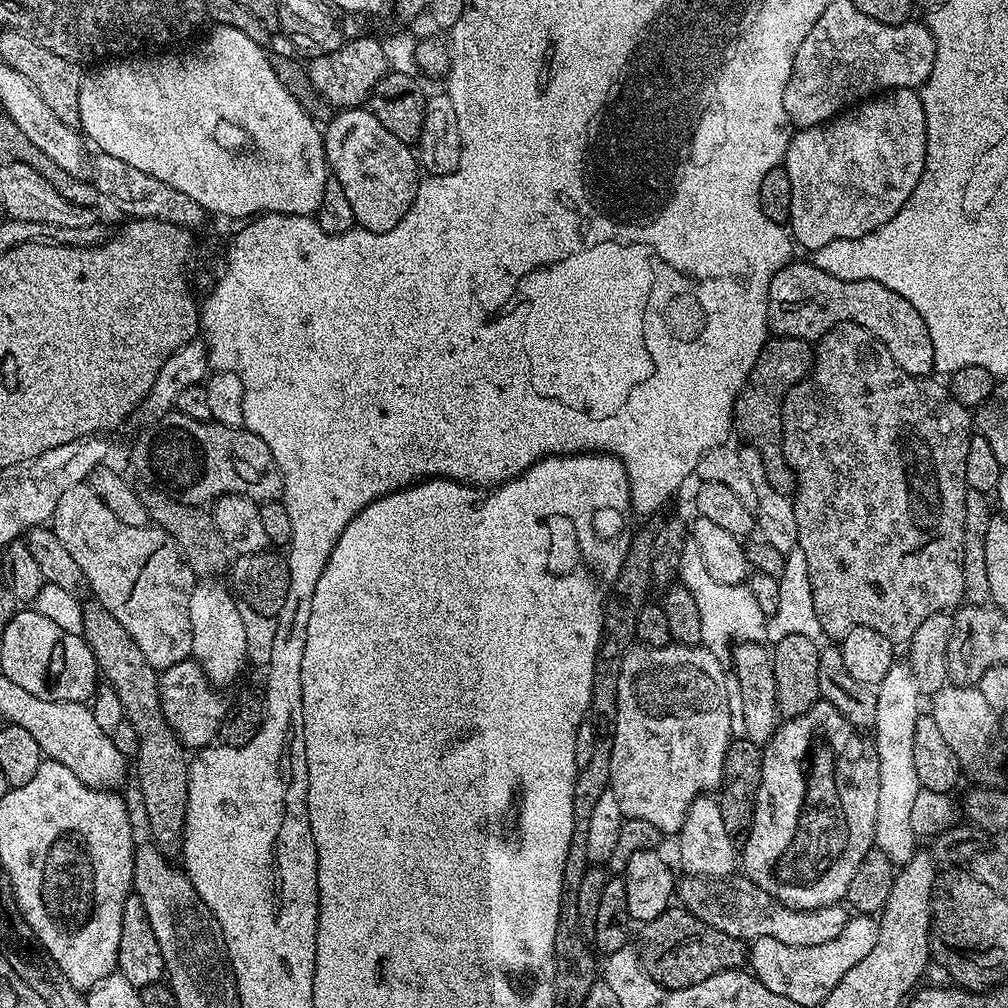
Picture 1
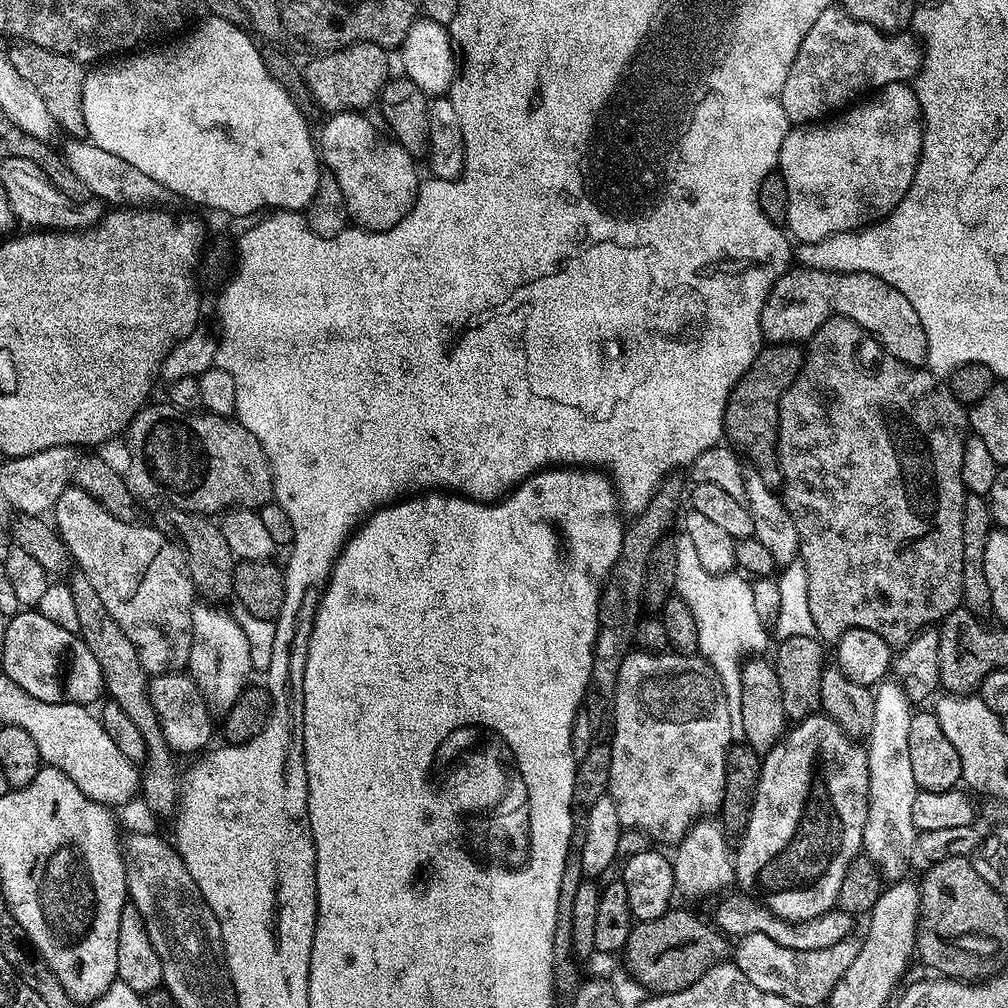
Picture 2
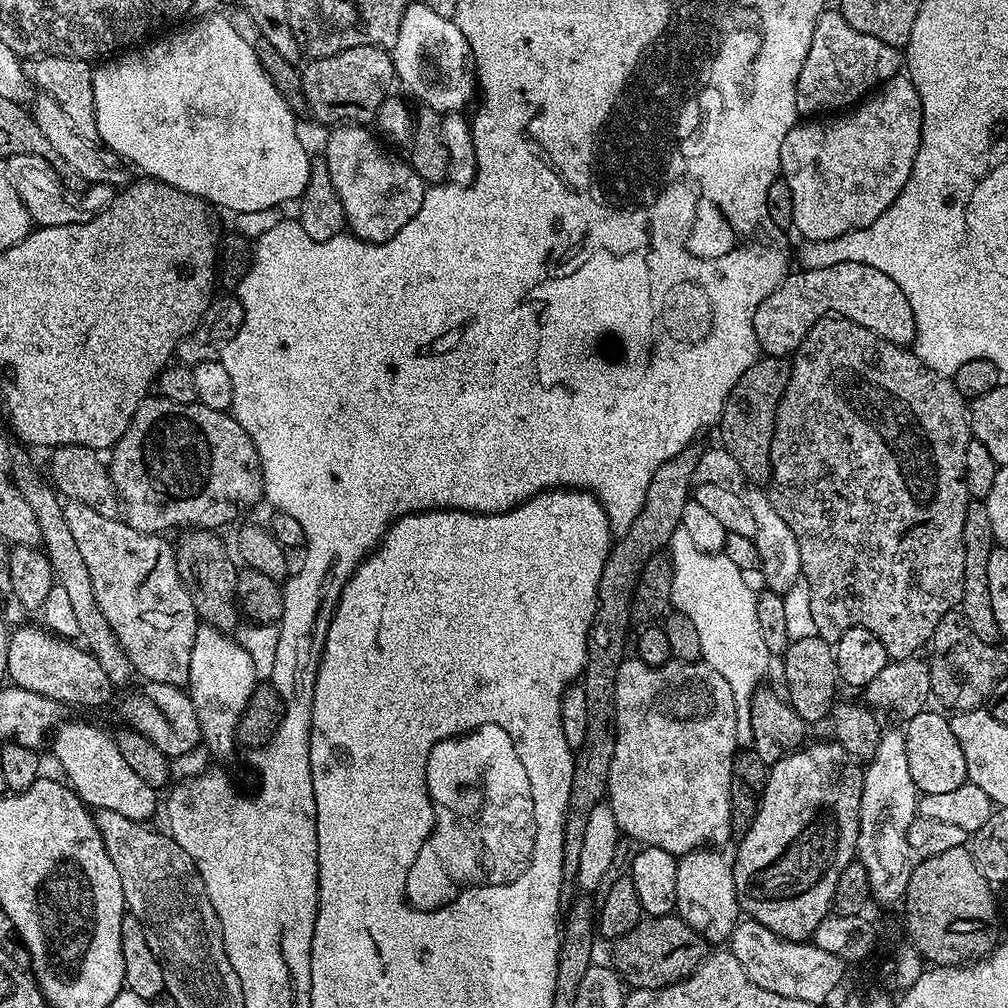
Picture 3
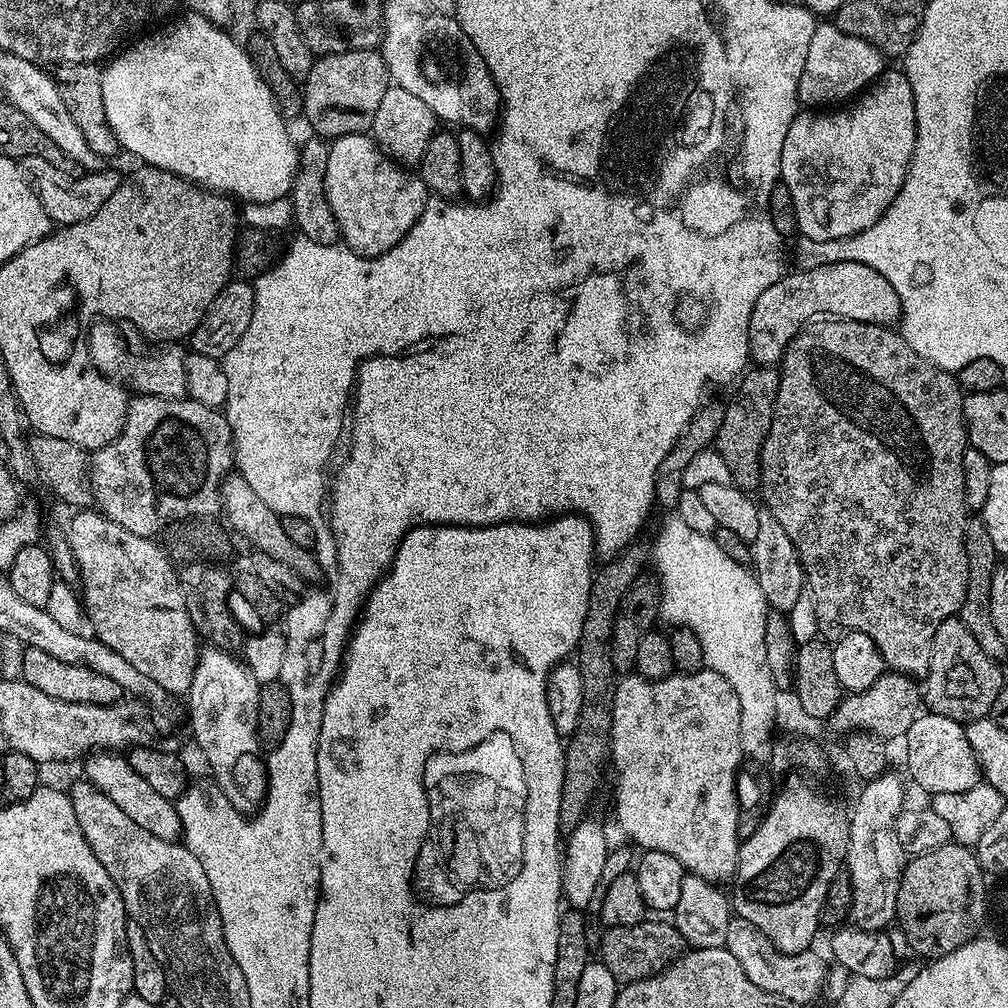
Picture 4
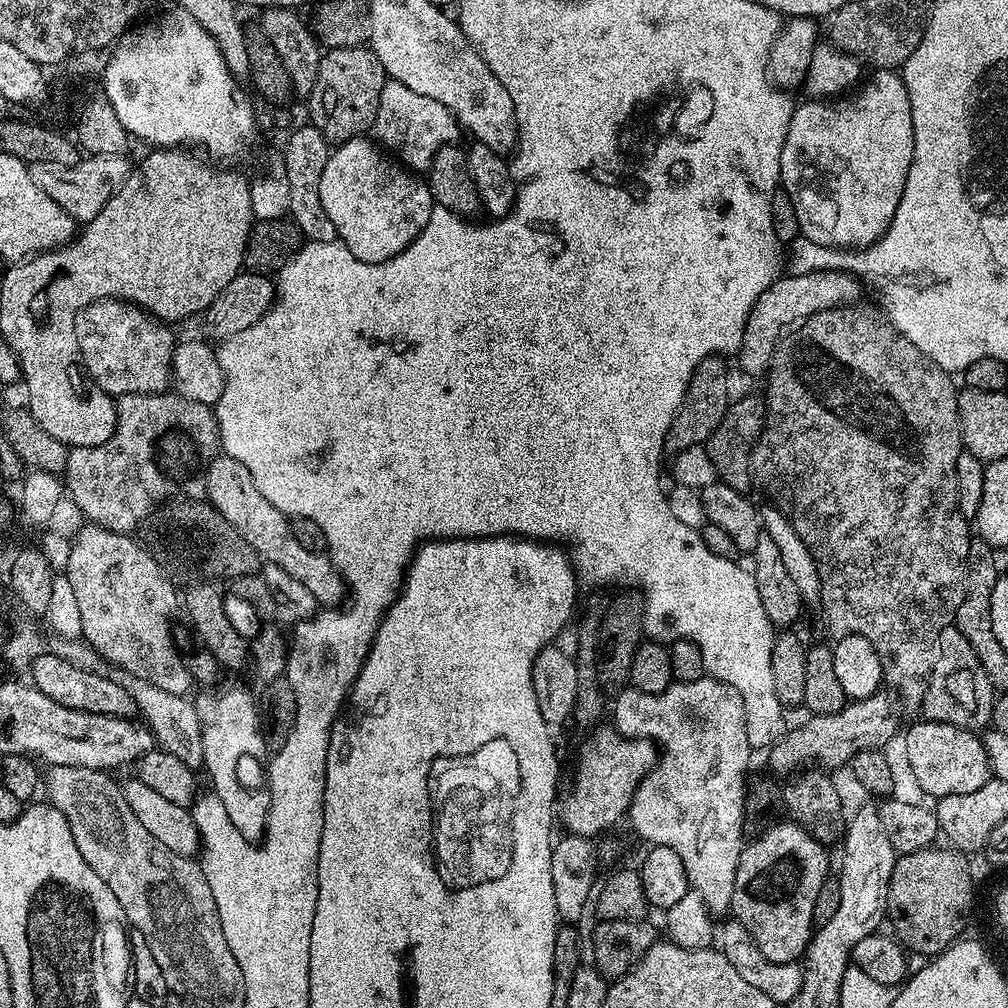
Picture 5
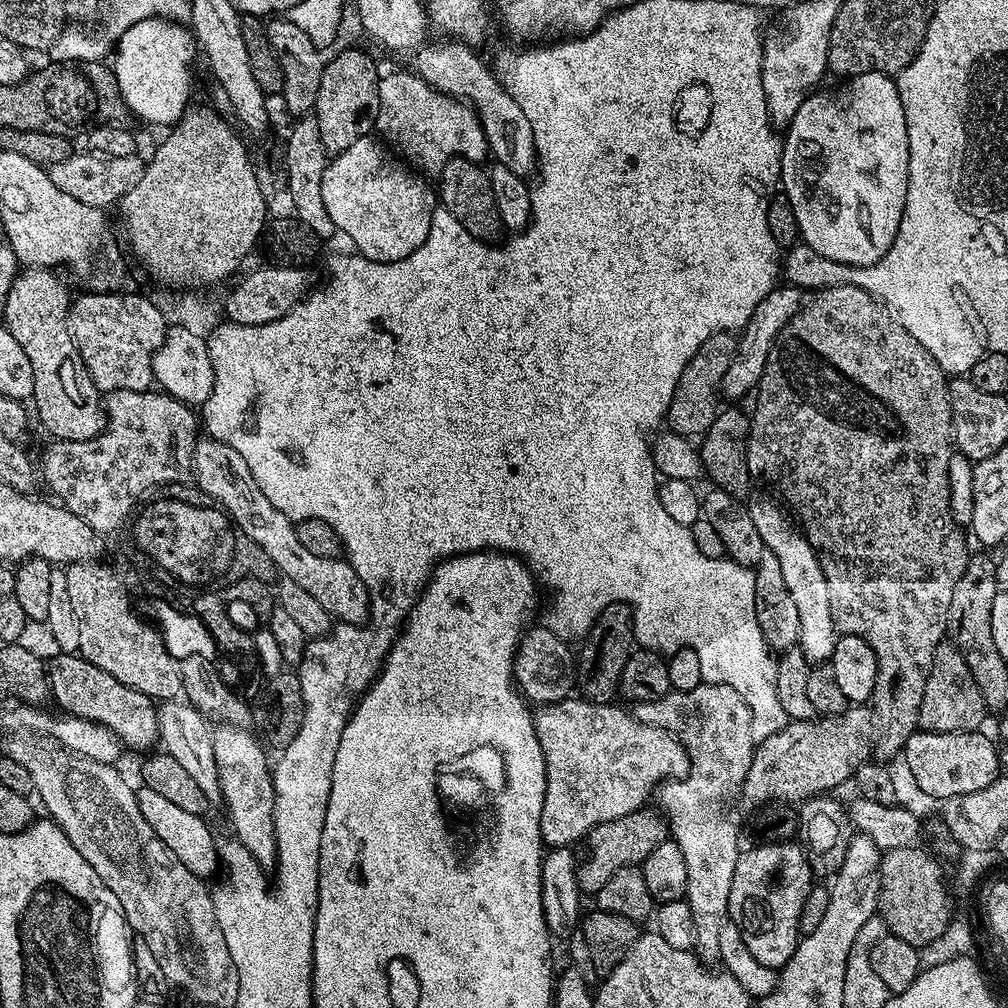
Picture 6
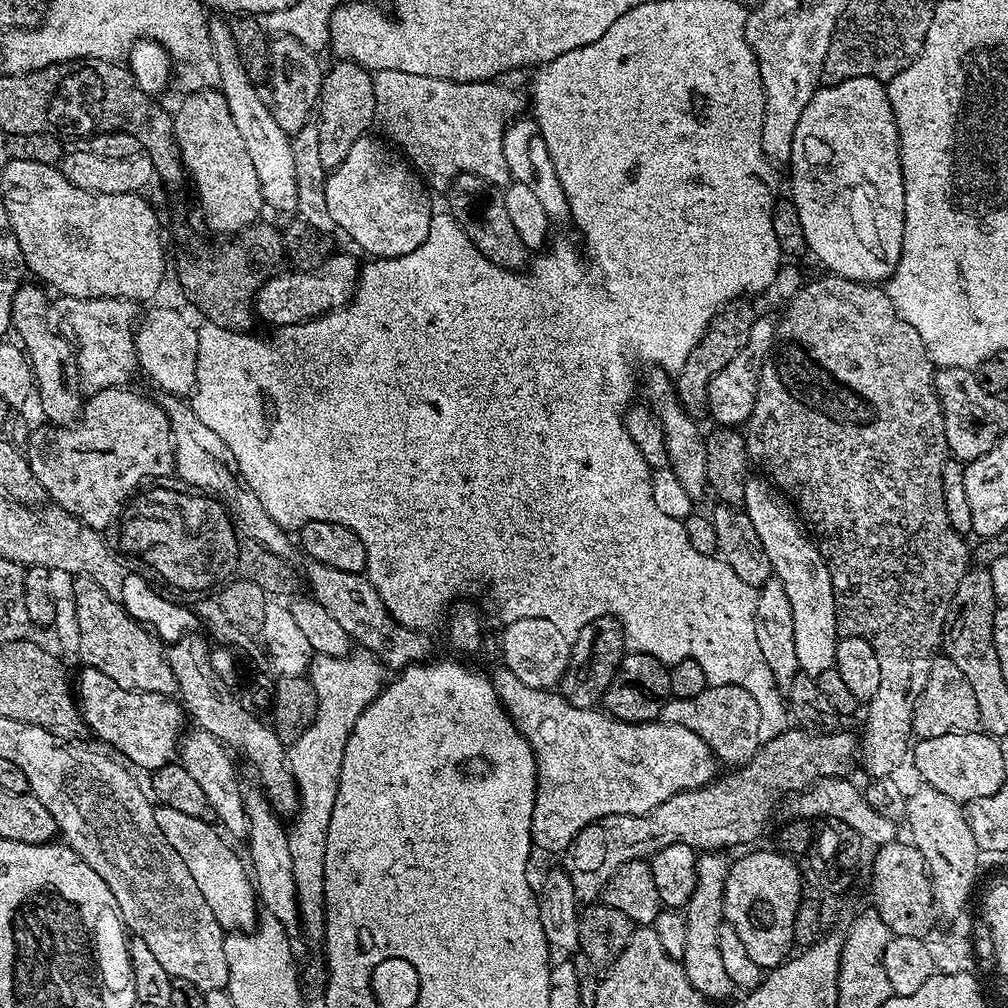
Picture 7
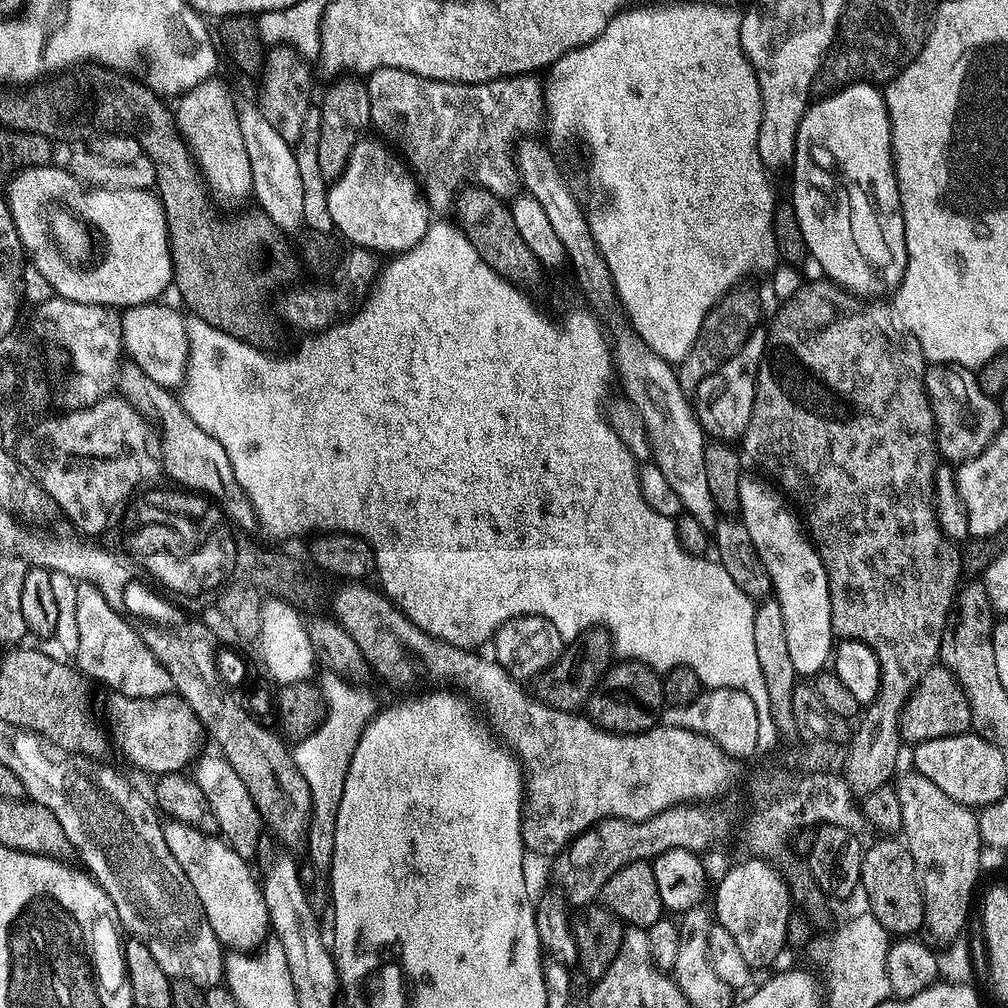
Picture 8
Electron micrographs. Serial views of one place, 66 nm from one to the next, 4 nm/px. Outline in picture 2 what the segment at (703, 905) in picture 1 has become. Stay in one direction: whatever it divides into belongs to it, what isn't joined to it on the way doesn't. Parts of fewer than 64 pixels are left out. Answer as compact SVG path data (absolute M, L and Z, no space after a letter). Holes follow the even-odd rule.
M735 895L728 897L721 904L716 914L717 918L714 919L715 927L729 937L739 938L746 934L760 933L766 934L766 938L774 938L778 946L786 946L790 950L826 950L826 946L834 946L834 942L847 940L853 935L854 916L850 913L833 910L818 918L793 922L773 915L768 908L751 896Z

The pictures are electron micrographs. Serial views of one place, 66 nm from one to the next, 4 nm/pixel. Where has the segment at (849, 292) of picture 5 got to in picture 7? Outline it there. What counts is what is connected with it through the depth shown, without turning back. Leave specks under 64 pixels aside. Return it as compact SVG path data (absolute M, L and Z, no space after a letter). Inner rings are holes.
M764 314L757 315L754 326L750 326L750 338L746 338L746 346L714 378L710 378L708 387L707 415L712 415L713 425L725 428L736 428L747 425L750 414L754 410L754 398L760 381L760 371L764 365L764 358L772 349L772 341L776 335L776 324Z

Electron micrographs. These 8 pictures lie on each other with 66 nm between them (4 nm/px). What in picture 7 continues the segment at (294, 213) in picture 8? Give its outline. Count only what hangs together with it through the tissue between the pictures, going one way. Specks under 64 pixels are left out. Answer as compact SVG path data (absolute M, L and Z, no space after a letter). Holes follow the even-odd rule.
M209 19L210 42L214 46L214 58L218 62L218 90L226 98L230 106L230 114L234 114L234 126L242 138L246 138L246 150L250 150L250 162L258 173L258 182L262 186L264 203L269 209L276 212L296 212L298 206L298 182L294 172L294 154L289 133L274 122L271 107L260 97L260 92L255 83L249 80L248 71L244 68L242 58L238 54L238 46L234 46L234 34L230 34L228 20Z

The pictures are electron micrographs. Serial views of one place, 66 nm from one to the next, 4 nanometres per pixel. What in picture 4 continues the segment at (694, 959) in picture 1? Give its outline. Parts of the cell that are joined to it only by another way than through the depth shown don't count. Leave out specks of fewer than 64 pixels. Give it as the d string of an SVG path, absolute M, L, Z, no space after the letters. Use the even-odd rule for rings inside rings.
M645 918L634 926L618 926L609 928L600 940L599 963L614 974L614 978L621 985L634 984L638 980L647 980L648 977L668 967L672 961L683 956L686 945L682 934L678 934L675 923L668 924L664 918Z

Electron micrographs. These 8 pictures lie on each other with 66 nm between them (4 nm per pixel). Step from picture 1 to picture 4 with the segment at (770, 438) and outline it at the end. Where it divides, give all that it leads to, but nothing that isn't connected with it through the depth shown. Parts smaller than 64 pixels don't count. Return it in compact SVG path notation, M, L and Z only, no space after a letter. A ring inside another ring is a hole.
M749 367L735 385L737 396L724 404L722 426L718 426L714 441L716 452L726 458L732 483L749 494L755 493L760 486L760 455L764 439L770 430L772 407L776 405L779 381L780 374L775 367Z

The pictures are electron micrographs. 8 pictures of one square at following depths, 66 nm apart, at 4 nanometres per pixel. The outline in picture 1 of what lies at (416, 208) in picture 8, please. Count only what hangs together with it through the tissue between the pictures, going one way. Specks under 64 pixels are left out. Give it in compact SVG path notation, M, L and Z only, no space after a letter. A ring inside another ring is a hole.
M367 107L345 108L333 115L332 121L323 129L324 153L328 159L331 175L342 182L342 191L354 210L357 225L367 232L389 232L406 218L416 197L418 183L418 156L409 145L404 144Z

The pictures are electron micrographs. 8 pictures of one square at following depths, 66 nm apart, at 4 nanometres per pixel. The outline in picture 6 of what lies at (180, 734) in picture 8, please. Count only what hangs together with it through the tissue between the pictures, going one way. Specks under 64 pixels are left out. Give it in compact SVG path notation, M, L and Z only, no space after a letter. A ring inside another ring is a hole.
M56 654L52 661L47 661L46 671L51 697L56 698L61 713L106 726L125 749L148 748L157 743L160 735L157 705L146 694L128 688L118 678L110 678L106 670L98 670L98 666L79 654Z

